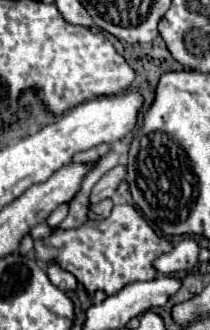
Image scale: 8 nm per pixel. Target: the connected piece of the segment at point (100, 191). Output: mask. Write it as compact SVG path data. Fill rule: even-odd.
M118 164L118 166L114 166L112 170L108 170L108 172L94 184L92 194L90 194L90 204L98 204L98 202L110 198L110 196L116 192L118 184L124 182L124 180L126 180L126 166L124 166L124 164Z

